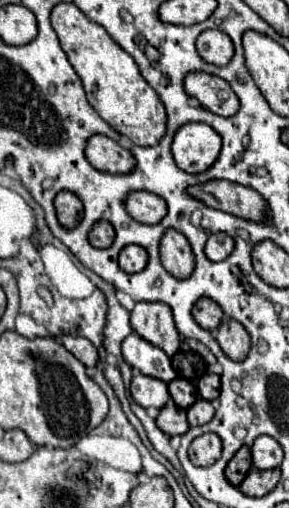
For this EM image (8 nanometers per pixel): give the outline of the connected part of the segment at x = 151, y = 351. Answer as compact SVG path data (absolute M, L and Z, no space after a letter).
M130 333L122 341L122 357L132 369L148 377L160 379L164 383L170 383L172 379L176 379L176 371L172 369L168 355L162 349L154 347L152 343L144 341L136 333Z

